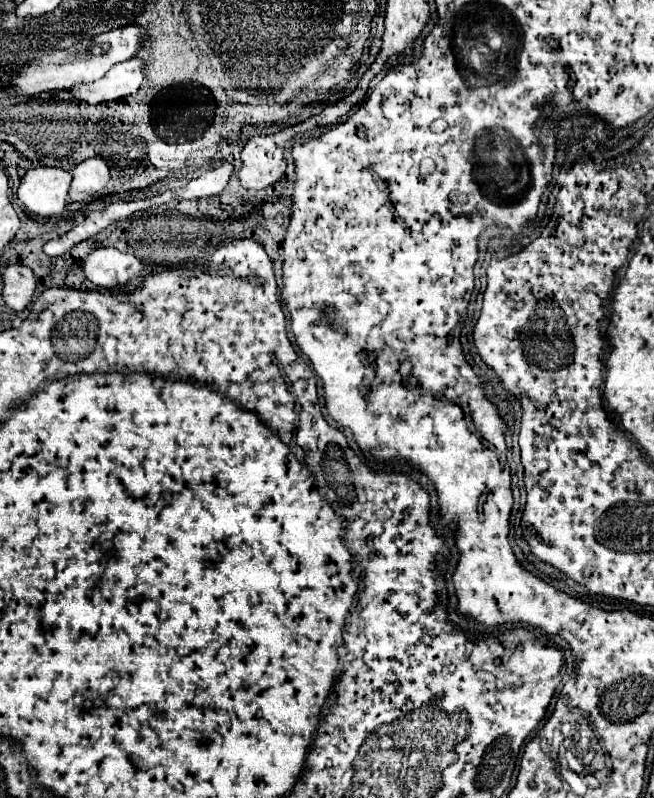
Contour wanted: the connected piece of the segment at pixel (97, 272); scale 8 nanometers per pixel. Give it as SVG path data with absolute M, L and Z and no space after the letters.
M95 249L81 261L81 267L91 283L109 291L127 285L145 271L145 265L135 255L117 249Z

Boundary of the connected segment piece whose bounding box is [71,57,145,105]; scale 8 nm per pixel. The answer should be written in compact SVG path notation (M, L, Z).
M133 57L129 61L113 65L97 81L71 87L71 93L73 93L73 97L83 99L83 101L87 101L91 105L129 97L129 95L139 91L141 83L145 79L143 67L145 67L145 61L139 59L139 57Z

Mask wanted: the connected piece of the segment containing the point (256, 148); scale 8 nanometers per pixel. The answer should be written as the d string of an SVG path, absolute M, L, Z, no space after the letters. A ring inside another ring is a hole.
M283 129L275 135L253 137L241 151L243 167L237 177L245 189L265 189L281 181L287 169L283 157L285 145L291 141L291 129Z

